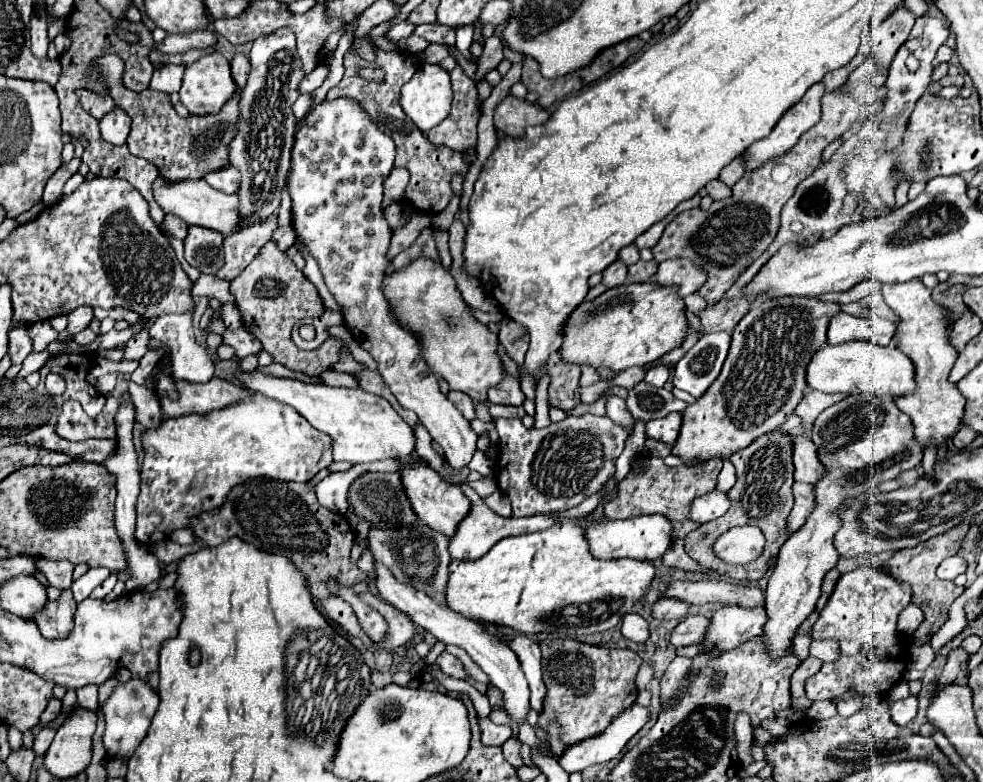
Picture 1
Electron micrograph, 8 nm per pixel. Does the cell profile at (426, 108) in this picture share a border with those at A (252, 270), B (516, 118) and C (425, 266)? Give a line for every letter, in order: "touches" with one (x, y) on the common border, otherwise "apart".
A: apart
B: apart
C: apart

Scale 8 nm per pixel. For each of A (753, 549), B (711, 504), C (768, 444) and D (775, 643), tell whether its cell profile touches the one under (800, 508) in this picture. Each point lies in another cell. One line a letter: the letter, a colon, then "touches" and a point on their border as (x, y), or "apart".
A: apart
B: apart
C: touches (791, 509)
D: touches (811, 511)

